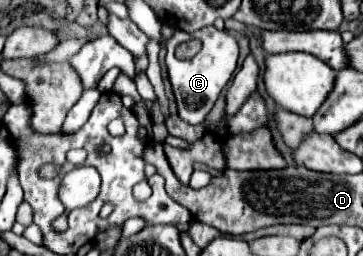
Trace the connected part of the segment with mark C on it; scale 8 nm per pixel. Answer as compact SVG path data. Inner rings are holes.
M206 26L202 30L196 30L194 34L186 34L182 30L176 30L174 36L166 44L168 56L166 56L166 68L168 68L168 80L172 84L172 92L176 96L176 106L178 106L178 116L188 122L188 124L202 124L206 120L206 114L214 106L220 90L234 75L239 57L239 46L236 40L222 32L216 30L214 26ZM200 38L202 40L202 50L192 58L192 60L178 60L174 56L174 50L180 42Z

